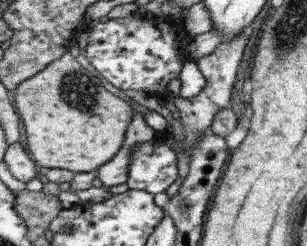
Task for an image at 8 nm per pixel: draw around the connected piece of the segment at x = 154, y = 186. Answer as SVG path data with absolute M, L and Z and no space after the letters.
M163 131L156 132L154 142L139 142L131 148L126 186L145 190L150 195L164 193L176 175L176 155L163 145Z

